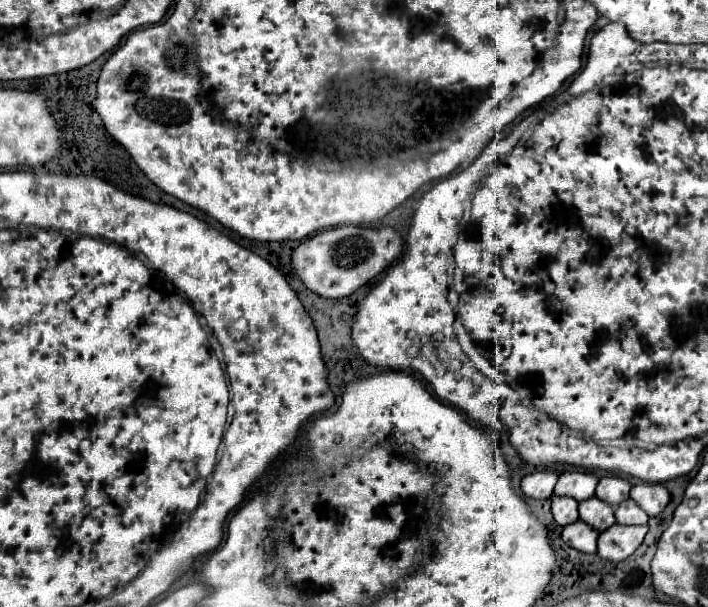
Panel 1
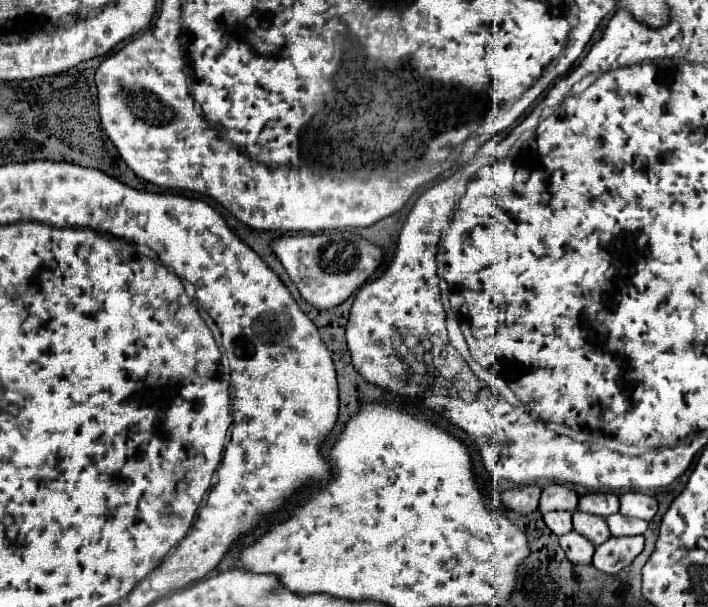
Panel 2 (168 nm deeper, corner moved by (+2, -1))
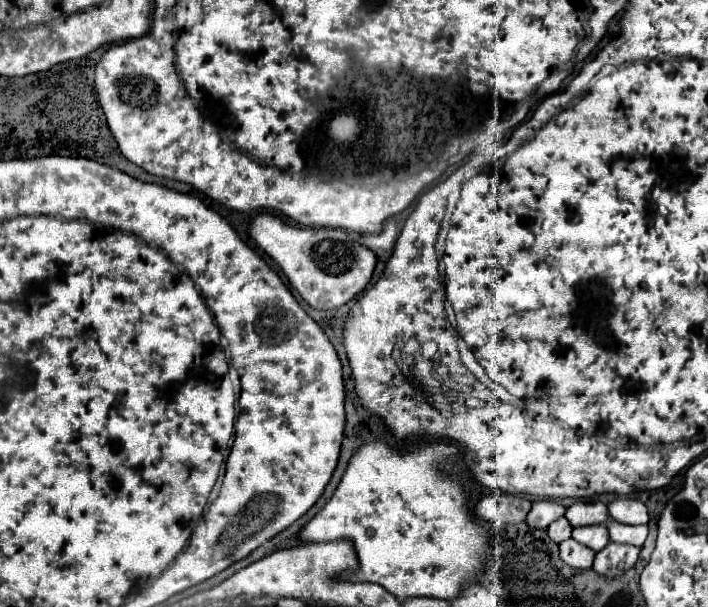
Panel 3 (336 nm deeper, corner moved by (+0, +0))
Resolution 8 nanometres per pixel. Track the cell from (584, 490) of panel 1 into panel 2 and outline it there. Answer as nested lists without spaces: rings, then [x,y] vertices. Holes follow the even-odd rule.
[[[550,484],[542,490],[538,512],[546,514],[552,510],[568,510],[574,512],[578,506],[578,494],[562,484]]]

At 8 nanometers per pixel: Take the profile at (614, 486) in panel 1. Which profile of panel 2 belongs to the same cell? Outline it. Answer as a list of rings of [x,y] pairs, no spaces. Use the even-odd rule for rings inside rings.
[[[592,492],[592,494],[580,496],[576,510],[606,518],[610,514],[616,514],[618,508],[620,508],[620,502],[618,502],[616,494],[612,494],[612,492]]]

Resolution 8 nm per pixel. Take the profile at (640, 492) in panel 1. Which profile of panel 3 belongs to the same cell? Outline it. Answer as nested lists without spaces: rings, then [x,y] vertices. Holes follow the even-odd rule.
[[[618,497],[608,505],[610,517],[620,521],[620,523],[628,523],[628,525],[642,525],[650,521],[648,515],[648,507],[640,501],[640,499],[632,499],[632,497]]]

